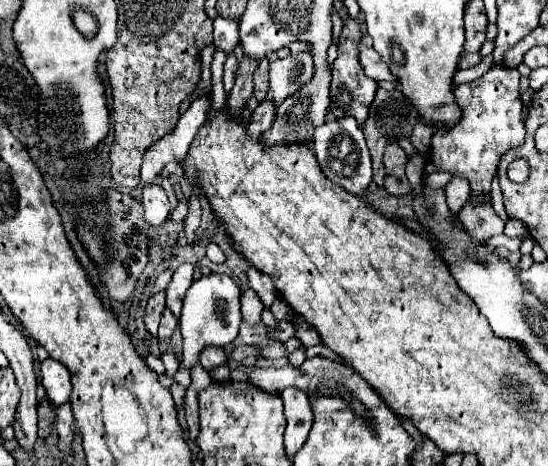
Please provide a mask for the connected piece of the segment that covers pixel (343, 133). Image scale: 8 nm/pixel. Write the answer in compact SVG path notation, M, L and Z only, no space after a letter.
M343 117L343 119L323 123L321 127L315 127L311 147L315 151L319 167L323 169L323 173L329 181L333 181L335 185L341 185L343 189L347 189L353 195L363 195L367 191L367 187L371 183L371 157L369 157L369 149L365 145L365 137L363 137L359 125L355 123L355 119Z

